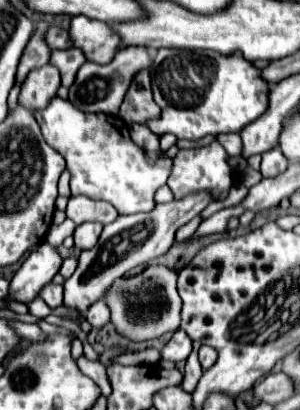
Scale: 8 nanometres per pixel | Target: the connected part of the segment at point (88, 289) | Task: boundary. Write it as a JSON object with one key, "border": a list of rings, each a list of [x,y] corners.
{"border":[[[192,193],[180,201],[170,201],[164,205],[156,205],[148,213],[136,213],[136,215],[120,215],[116,221],[108,223],[98,239],[98,243],[80,253],[80,263],[78,269],[70,279],[64,283],[64,307],[76,309],[82,315],[88,311],[88,307],[104,299],[104,293],[110,289],[112,281],[126,277],[134,267],[140,265],[150,265],[158,257],[166,255],[170,247],[174,245],[174,233],[178,231],[180,225],[188,223],[200,211],[210,203],[208,193]]]}

